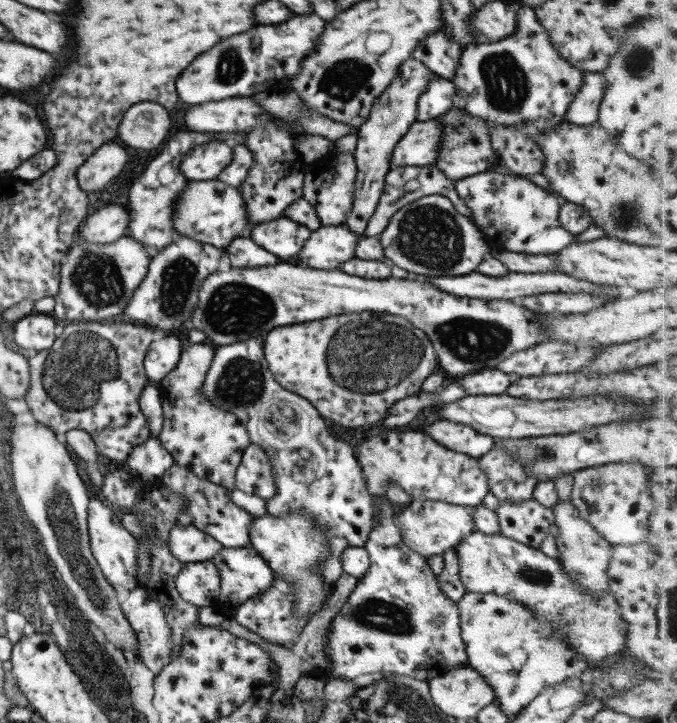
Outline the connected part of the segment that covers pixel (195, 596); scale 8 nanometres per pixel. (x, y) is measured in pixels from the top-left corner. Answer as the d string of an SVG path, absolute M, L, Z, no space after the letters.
M212 561L183 563L175 588L190 604L199 607L217 605L221 592L218 567Z

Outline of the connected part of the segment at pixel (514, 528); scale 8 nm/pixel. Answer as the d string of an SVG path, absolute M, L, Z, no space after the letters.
M534 498L522 502L500 501L495 513L499 518L500 535L536 549L550 535L549 526L555 523L553 508Z

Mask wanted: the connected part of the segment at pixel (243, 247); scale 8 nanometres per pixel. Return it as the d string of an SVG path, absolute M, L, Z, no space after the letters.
M250 236L236 237L227 246L230 264L234 268L256 268L280 262L278 256L256 244Z

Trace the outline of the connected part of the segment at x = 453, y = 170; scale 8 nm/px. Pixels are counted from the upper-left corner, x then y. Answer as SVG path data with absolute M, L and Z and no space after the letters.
M452 108L448 113L442 114L438 119L444 128L442 128L442 142L440 142L440 154L438 154L438 160L436 160L437 168L442 170L442 173L449 179L454 182L470 177L485 171L488 171L488 168L494 164L494 150L492 150L490 142L490 126L489 124L476 117L466 114L462 110Z

